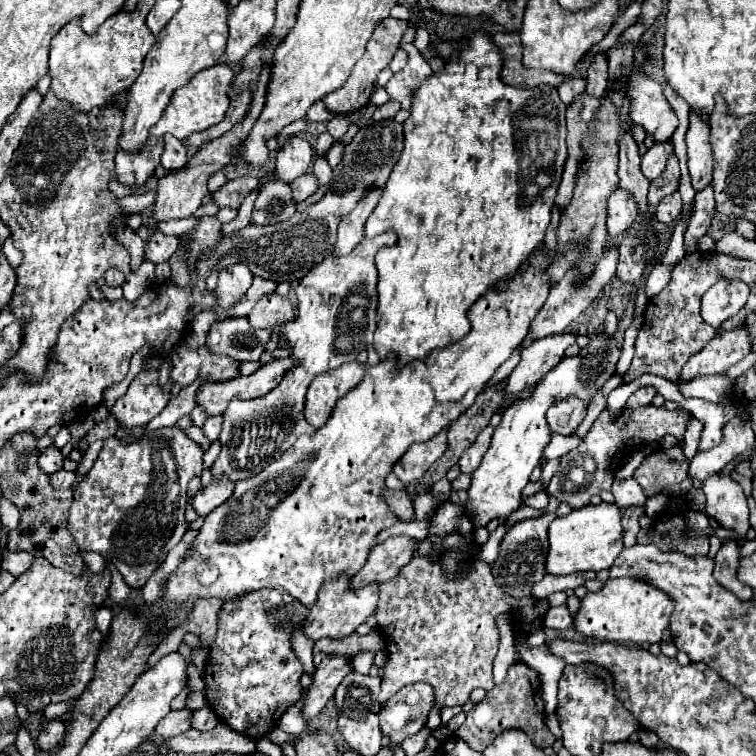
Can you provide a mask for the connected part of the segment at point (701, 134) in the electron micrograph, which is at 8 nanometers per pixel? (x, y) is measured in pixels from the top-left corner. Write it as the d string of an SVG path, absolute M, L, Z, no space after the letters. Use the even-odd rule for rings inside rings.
M690 111L690 129L686 133L688 143L688 169L692 185L700 191L702 185L712 181L712 147L710 147L710 123L698 113Z

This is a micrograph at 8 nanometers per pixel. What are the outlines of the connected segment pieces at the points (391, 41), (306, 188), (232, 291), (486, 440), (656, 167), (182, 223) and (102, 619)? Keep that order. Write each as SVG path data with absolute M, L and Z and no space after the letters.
M388 17L388 19L384 19L384 21L374 29L374 35L370 37L370 41L368 41L368 45L366 45L366 53L364 53L362 59L354 65L350 77L346 79L346 97L336 97L336 95L340 95L340 91L334 91L334 93L330 93L330 95L326 95L326 97L322 99L328 111L332 111L332 113L336 113L336 115L350 115L352 111L358 111L358 109L362 109L362 107L366 107L366 105L370 103L370 95L374 93L376 75L378 75L384 67L390 65L390 61L392 61L392 57L394 57L394 53L396 53L396 49L398 49L398 45L400 45L400 39L402 39L406 27L408 27L408 21L400 21L400 19Z
M304 173L298 179L294 179L290 185L294 187L294 197L302 203L304 199L308 199L318 191L318 177L314 173Z
M236 263L236 265L230 265L228 269L220 271L216 307L228 309L230 305L236 305L246 295L250 283L252 283L252 273L244 263Z
M486 427L484 431L480 431L480 435L478 435L478 439L464 451L464 455L460 457L460 469L462 469L462 473L474 473L476 471L476 467L480 465L480 461L482 461L482 457L484 457L484 453L488 451L488 447L490 447L490 439L492 439L492 435L494 435L494 427Z
M662 141L662 143L654 143L648 153L642 157L642 173L652 181L658 175L662 175L662 171L666 169L666 161L672 155L674 145L672 141Z
M186 217L186 219L170 219L170 221L162 221L158 223L158 229L166 235L176 235L180 237L182 233L190 231L192 227L198 225L198 219L196 217Z
M98 609L96 611L96 625L102 631L102 635L108 635L112 623L112 611L110 609Z

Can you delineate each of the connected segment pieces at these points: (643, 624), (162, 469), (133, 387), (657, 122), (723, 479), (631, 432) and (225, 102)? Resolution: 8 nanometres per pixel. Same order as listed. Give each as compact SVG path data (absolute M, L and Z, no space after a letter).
M608 579L598 593L586 593L574 617L574 629L584 637L612 643L660 643L674 601L654 585L636 579Z
M178 427L156 429L156 431L152 431L152 433L144 435L144 437L134 439L134 441L128 441L128 443L120 441L118 437L110 437L110 439L104 441L104 447L102 447L98 459L94 461L94 467L90 469L88 477L86 477L86 479L78 485L78 489L74 491L74 503L72 503L72 509L70 509L70 533L74 535L74 539L76 539L76 543L78 543L78 547L80 547L82 551L98 551L98 553L104 555L110 563L114 563L114 567L122 573L124 581L126 581L132 589L140 589L140 587L150 579L150 575L164 563L168 551L170 551L170 549L184 537L184 533L188 531L188 525L190 525L190 523L188 523L186 517L184 517L184 513L186 513L186 501L188 501L188 489L186 489L186 487L188 487L188 481L190 481L192 477L196 477L196 475L200 475L200 473L202 473L202 449L200 449L192 439L188 439L188 435L186 435L182 429L178 429Z
M140 371L130 383L126 395L116 401L112 411L120 427L132 429L146 425L168 405L170 393L160 387L158 377L158 371Z
M634 71L630 77L630 119L642 125L654 141L670 139L678 127L678 117L664 97L664 89L658 81L650 79L642 71Z
M714 473L702 481L706 493L706 515L722 523L722 527L732 527L740 535L750 529L748 523L748 503L746 495L730 475Z
M646 405L640 409L624 407L618 415L612 415L608 409L604 409L600 417L594 421L588 435L582 439L580 447L568 453L570 457L582 457L582 465L572 465L572 467L566 467L564 473L556 473L548 483L546 491L552 497L556 497L560 503L570 503L574 509L588 505L592 495L598 495L600 491L610 489L618 461L626 451L640 447L644 443L646 445L656 443L664 435L674 435L680 439L686 431L686 423L690 417L692 417L690 411L684 411L684 409L668 411L666 407L654 407L654 405Z
M218 63L218 65L212 65L210 69L198 71L184 87L176 89L172 93L168 107L164 109L160 121L150 129L150 135L162 137L162 135L170 133L176 139L184 141L184 139L188 139L188 135L192 135L196 131L206 131L208 127L220 123L224 119L228 105L230 105L230 99L226 95L226 87L230 85L232 79L234 79L234 71L226 63Z

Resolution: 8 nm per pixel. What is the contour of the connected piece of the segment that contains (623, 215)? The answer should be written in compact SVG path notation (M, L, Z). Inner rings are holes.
M618 187L608 199L608 219L606 219L608 235L616 237L628 231L630 225L636 221L638 213L640 211L638 211L638 203L634 201L634 197L626 189Z

